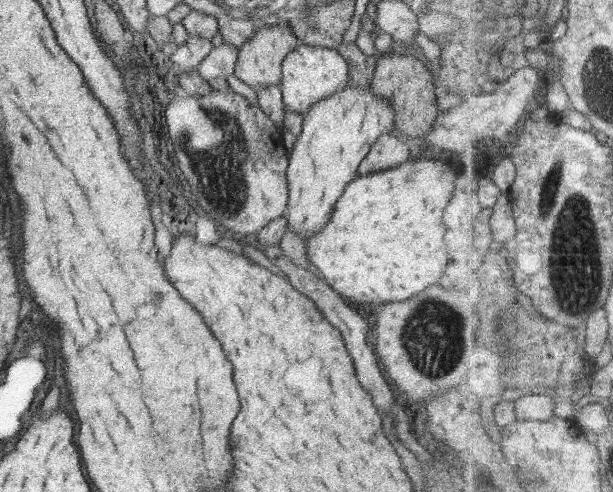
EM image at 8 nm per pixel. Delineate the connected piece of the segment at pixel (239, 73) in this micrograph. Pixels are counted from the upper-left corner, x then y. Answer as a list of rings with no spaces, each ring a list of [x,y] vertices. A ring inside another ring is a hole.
[[[278,25],[261,28],[239,48],[234,73],[238,79],[250,86],[256,94],[266,86],[281,86],[282,61],[298,44],[300,42],[292,29],[286,29]]]

